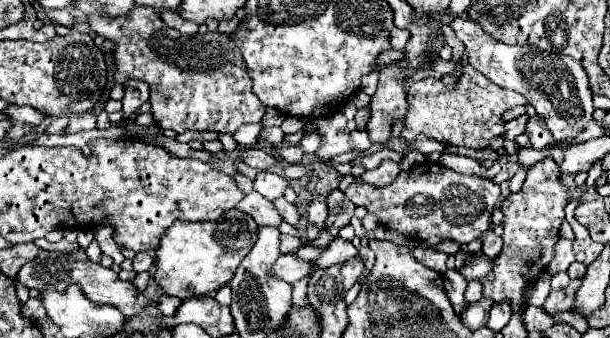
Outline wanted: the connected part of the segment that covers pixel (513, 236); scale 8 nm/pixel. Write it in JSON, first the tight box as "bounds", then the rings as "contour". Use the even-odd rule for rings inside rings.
{"bounds":[483,156,569,310],"contour":[[[551,156],[537,162],[533,168],[529,168],[527,178],[523,182],[523,188],[515,194],[509,194],[501,202],[501,210],[505,214],[503,218],[503,252],[495,258],[495,268],[489,272],[483,282],[483,296],[491,298],[495,302],[511,300],[513,310],[519,308],[519,302],[523,300],[525,286],[533,280],[537,280],[553,256],[553,246],[559,240],[559,226],[565,220],[565,204],[569,198],[567,188],[559,182],[557,176],[557,164]]]}

